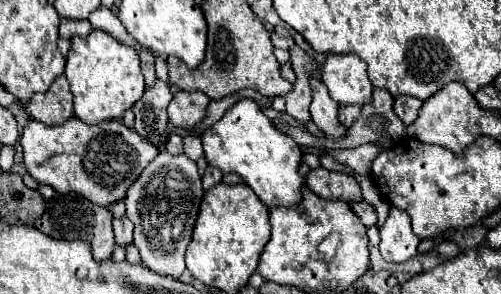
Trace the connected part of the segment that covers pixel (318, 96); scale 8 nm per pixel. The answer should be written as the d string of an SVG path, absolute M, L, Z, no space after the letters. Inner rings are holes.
M310 76L310 86L312 86L312 104L310 104L310 114L314 124L326 132L326 138L342 138L346 130L338 122L338 110L336 102L330 98L324 82L316 76Z

